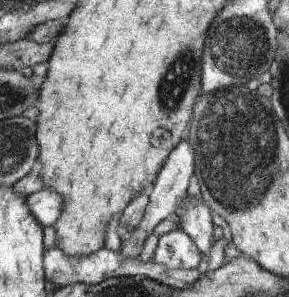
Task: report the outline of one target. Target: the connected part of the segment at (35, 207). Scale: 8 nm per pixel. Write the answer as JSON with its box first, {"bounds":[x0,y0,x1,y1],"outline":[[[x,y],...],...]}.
{"bounds":[29,186,65,227],"outline":[[[46,186],[29,197],[29,208],[31,208],[31,212],[35,214],[35,218],[44,227],[54,227],[59,218],[63,216],[65,202],[59,192],[55,192],[55,190],[51,190]]]}

